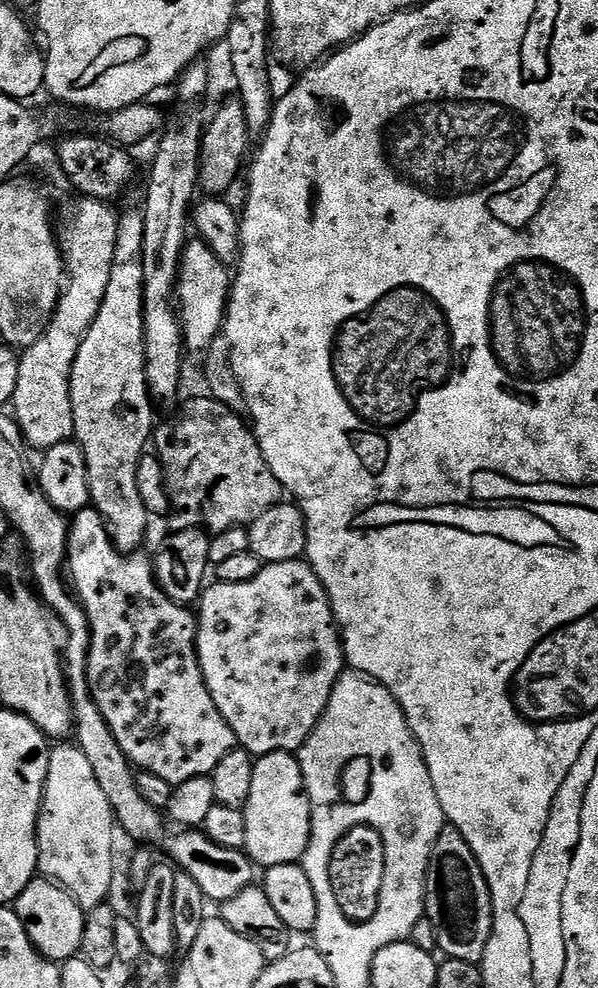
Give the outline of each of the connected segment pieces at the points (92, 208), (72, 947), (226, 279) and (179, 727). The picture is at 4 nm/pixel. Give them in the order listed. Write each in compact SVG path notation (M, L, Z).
M84 198L79 202L81 204L73 206L68 220L72 237L62 248L70 279L44 335L23 349L20 357L18 390L14 390L11 407L16 408L14 419L29 449L47 450L73 439L74 358L78 358L78 346L82 346L82 338L86 338L90 326L94 326L94 318L98 318L102 298L106 298L106 285L110 283L114 242L118 238L117 209L103 200Z
M47 878L31 880L26 890L22 890L22 894L14 902L14 911L18 914L22 926L26 926L30 942L45 958L53 962L63 962L80 956L86 912L55 880Z
M199 238L189 239L180 256L180 278L176 282L176 300L184 346L189 353L203 353L221 335L228 311L228 293L232 290L230 270Z
M89 506L81 510L81 512L75 513L71 517L70 527L68 529L68 562L66 565L67 575L70 577L71 587L74 589L74 595L77 600L79 600L81 606L84 607L84 613L86 614L86 618L88 619L88 625L90 626L90 634L92 637L90 638L90 650L88 651L88 681L90 682L90 690L92 691L92 697L94 698L94 702L98 702L98 710L102 710L102 718L106 718L106 726L110 726L110 731L114 733L114 739L118 741L118 746L122 746L122 754L126 754L126 758L132 764L133 769L149 772L150 774L158 774L158 778L163 778L166 782L170 782L174 786L177 784L181 784L182 782L190 782L190 778L198 778L199 776L211 776L212 771L214 770L214 766L218 766L218 762L222 762L222 758L226 758L226 754L230 754L232 749L237 747L236 735L234 734L234 730L230 730L230 726L226 722L226 718L222 718L222 714L218 710L218 706L214 706L214 698L210 694L210 690L206 686L206 682L204 681L204 675L202 674L202 670L200 669L200 659L198 658L198 654L196 653L196 621L197 617L194 615L193 609L191 607L179 604L178 602L174 602L170 597L168 597L162 589L158 586L158 582L156 581L156 576L152 572L152 561L146 555L143 556L143 551L137 550L135 552L129 552L127 554L120 551L119 548L113 544L112 539L108 536L108 528L104 525L103 518L96 513L95 508Z

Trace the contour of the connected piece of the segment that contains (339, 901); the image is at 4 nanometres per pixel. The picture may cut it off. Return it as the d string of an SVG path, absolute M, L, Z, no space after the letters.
M354 828L344 830L328 854L328 885L340 914L350 916L352 920L360 920L376 910L386 870L382 868L382 844L378 836L370 830L352 830Z

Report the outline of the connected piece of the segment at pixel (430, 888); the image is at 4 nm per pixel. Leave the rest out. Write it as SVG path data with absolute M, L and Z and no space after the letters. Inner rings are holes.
M451 826L440 831L430 850L424 883L424 915L434 928L435 947L441 948L445 957L474 965L483 961L486 942L492 933L492 895L474 850Z

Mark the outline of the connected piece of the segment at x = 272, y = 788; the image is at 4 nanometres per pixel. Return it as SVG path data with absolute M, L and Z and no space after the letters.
M271 752L259 757L254 766L250 798L243 808L246 818L246 842L243 851L257 869L300 864L312 833L312 807L304 789L300 761L290 752Z

